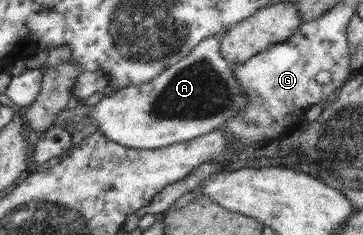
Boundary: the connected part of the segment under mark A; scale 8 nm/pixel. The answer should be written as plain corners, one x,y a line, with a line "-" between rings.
221,36
203,40
178,64
162,72
157,78
142,85
130,85
106,95
94,106
81,108
80,116
91,116
98,121
97,131
114,142
130,148
157,149
177,142
192,141
193,138
214,132
222,124
238,116
249,105
249,96
234,75
234,67
221,53

